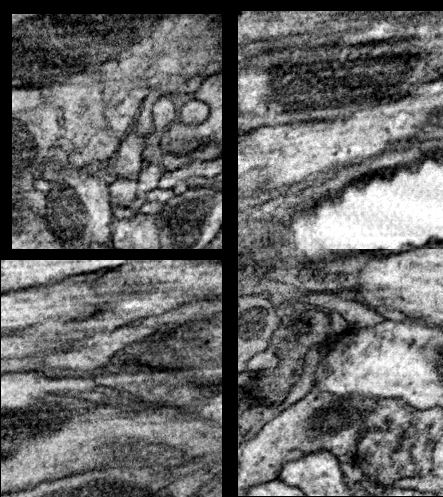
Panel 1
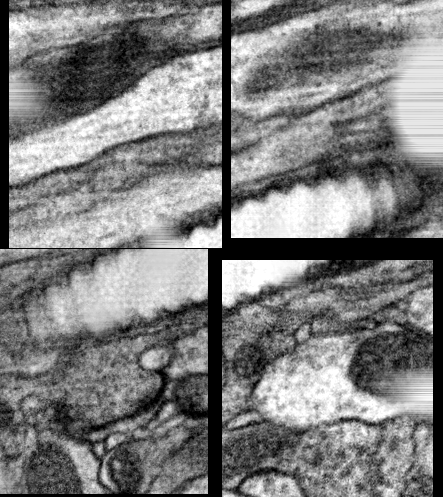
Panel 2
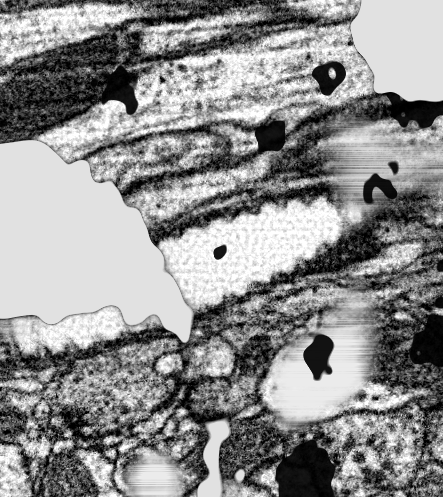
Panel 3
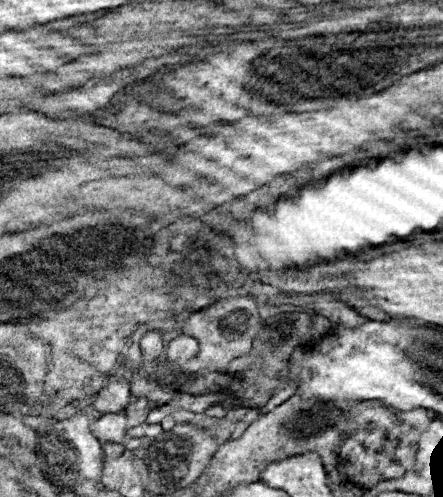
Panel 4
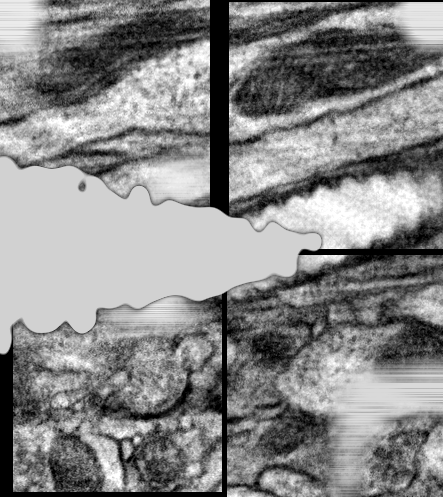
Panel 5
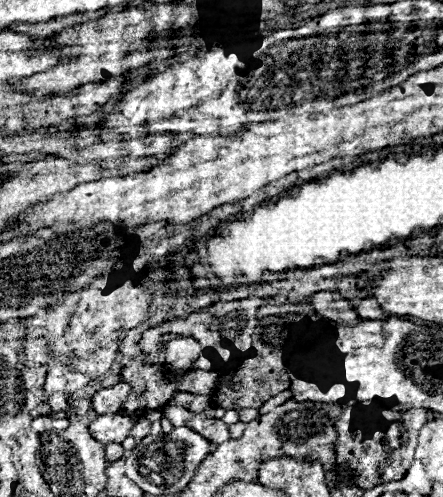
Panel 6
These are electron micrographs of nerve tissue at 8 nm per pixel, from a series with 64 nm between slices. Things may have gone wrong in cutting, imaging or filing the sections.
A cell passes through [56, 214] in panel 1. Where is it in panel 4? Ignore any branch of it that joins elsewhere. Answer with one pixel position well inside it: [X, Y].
[70, 458]

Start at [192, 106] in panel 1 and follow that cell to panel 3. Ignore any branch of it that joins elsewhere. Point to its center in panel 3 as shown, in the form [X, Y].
[169, 365]

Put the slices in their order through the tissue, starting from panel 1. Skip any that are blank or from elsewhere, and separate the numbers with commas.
1, 4, 6, 5, 2, 3

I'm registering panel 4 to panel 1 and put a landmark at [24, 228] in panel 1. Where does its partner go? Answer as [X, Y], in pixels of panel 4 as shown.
[12, 463]

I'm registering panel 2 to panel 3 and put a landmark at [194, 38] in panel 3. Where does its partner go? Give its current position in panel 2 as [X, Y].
[202, 37]

